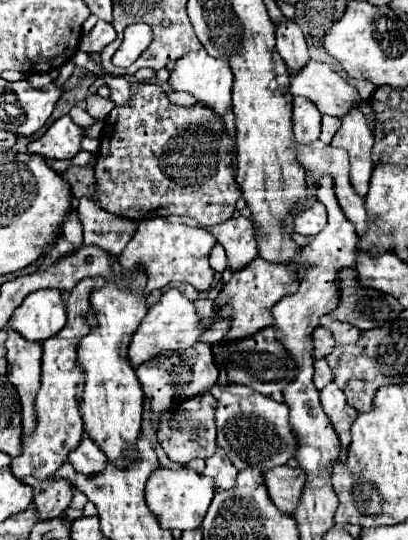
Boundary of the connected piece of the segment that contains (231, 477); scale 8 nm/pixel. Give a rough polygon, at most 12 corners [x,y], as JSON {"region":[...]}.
{"region":[[225,450],[205,460],[203,476],[215,480],[217,492],[235,484],[237,468]]}

